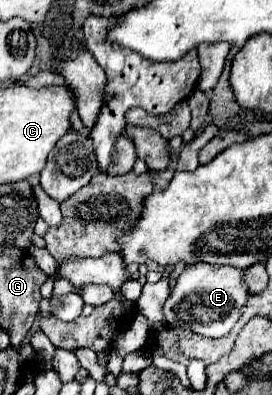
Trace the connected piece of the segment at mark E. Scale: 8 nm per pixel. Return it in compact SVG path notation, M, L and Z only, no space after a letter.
M201 262L201 266L187 266L177 278L175 288L163 304L165 322L173 328L177 324L185 330L193 330L197 334L209 338L221 338L229 334L235 322L241 316L241 308L247 298L247 286L243 282L243 270L233 266L213 266Z

